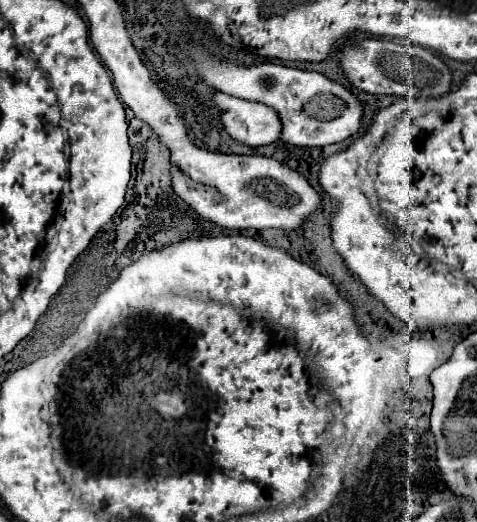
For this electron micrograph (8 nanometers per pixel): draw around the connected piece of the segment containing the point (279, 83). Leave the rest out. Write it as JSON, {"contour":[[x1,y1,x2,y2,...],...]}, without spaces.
{"contour":[[188,47,188,55,196,61,196,69,202,79,234,97,266,103,280,113,282,119,282,141,298,147,322,147,330,143,340,143,352,137,362,127,362,103,358,97,342,87,340,83,328,79,322,73,292,69,278,63,262,63,256,67,236,67,216,59,206,57,198,47]]}

